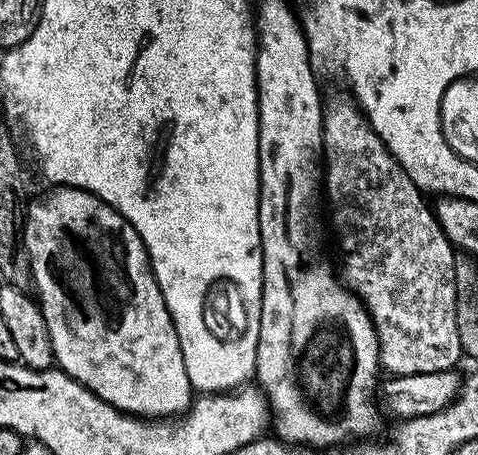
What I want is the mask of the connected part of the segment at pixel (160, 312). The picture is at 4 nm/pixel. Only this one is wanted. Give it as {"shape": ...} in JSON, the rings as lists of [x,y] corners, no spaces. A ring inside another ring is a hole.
{"shape":[[[67,187],[49,188],[45,197],[40,197],[27,206],[24,219],[23,248],[30,255],[30,267],[34,275],[34,291],[38,296],[40,310],[46,319],[46,327],[50,331],[50,343],[54,347],[56,356],[55,364],[63,369],[78,383],[82,383],[98,399],[110,403],[114,408],[121,409],[124,413],[131,413],[145,419],[172,419],[183,414],[194,400],[194,390],[190,379],[186,375],[186,363],[182,355],[182,347],[178,339],[178,331],[172,322],[170,311],[166,307],[166,299],[162,299],[162,291],[152,273],[152,264],[148,258],[148,248],[142,243],[138,231],[114,207],[107,205],[85,189],[69,189]]]}

